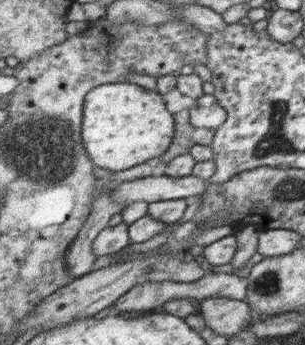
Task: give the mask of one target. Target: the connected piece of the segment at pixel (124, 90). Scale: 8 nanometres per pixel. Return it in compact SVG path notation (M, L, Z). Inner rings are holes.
M120 82L102 85L90 92L90 97L85 97L86 117L82 127L82 139L86 141L86 151L90 153L94 165L111 172L124 171L140 163L152 163L150 159L157 159L169 150L176 133L175 114L166 109L166 101L156 91L130 82Z

